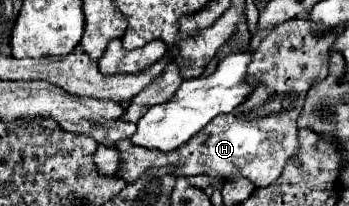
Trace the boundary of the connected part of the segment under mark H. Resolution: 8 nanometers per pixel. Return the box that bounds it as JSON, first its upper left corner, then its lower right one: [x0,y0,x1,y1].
[115,20,333,186]

